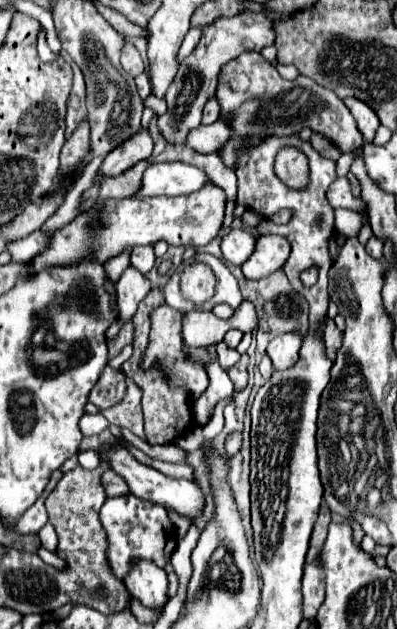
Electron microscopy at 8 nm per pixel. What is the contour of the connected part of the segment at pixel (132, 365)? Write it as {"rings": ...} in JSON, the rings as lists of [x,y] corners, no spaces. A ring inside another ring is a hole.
{"rings":[[[134,340],[132,346],[134,346],[134,352],[132,352],[130,360],[126,360],[122,364],[122,370],[142,390],[142,410],[144,410],[144,420],[146,420],[146,424],[144,424],[146,440],[150,444],[172,444],[180,436],[184,436],[186,432],[190,432],[194,428],[194,414],[192,414],[192,408],[190,408],[190,396],[188,396],[186,388],[170,386],[168,374],[162,368],[140,370],[140,358],[142,358],[146,340]]]}

